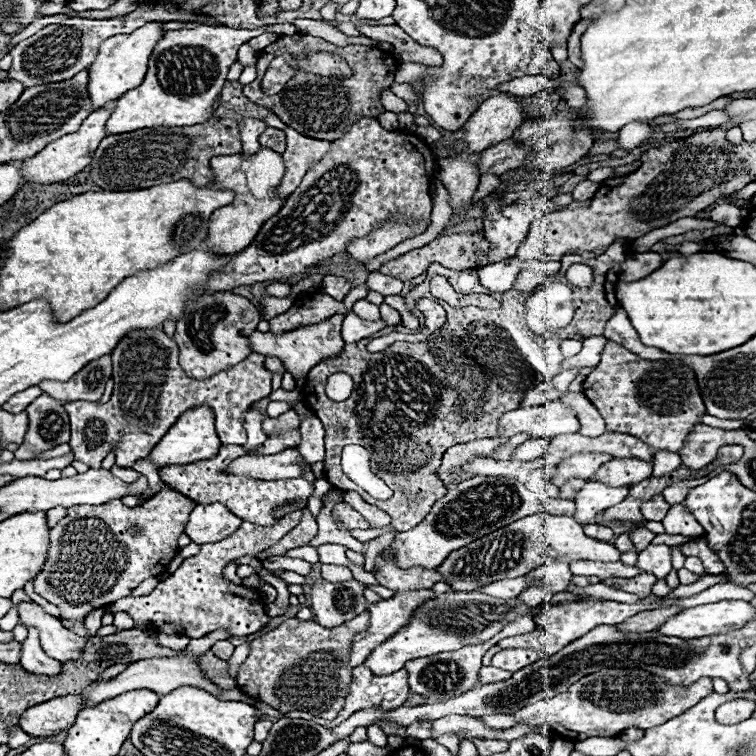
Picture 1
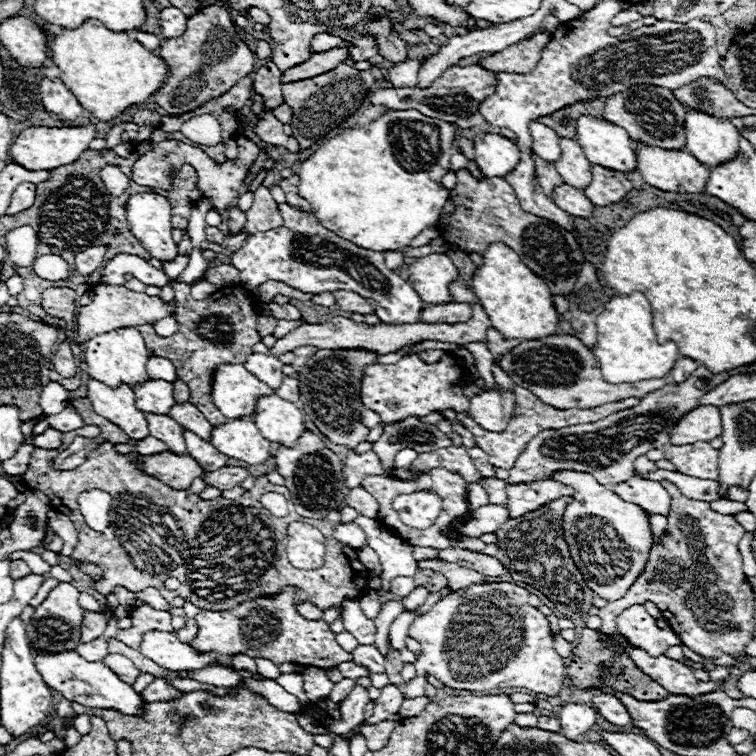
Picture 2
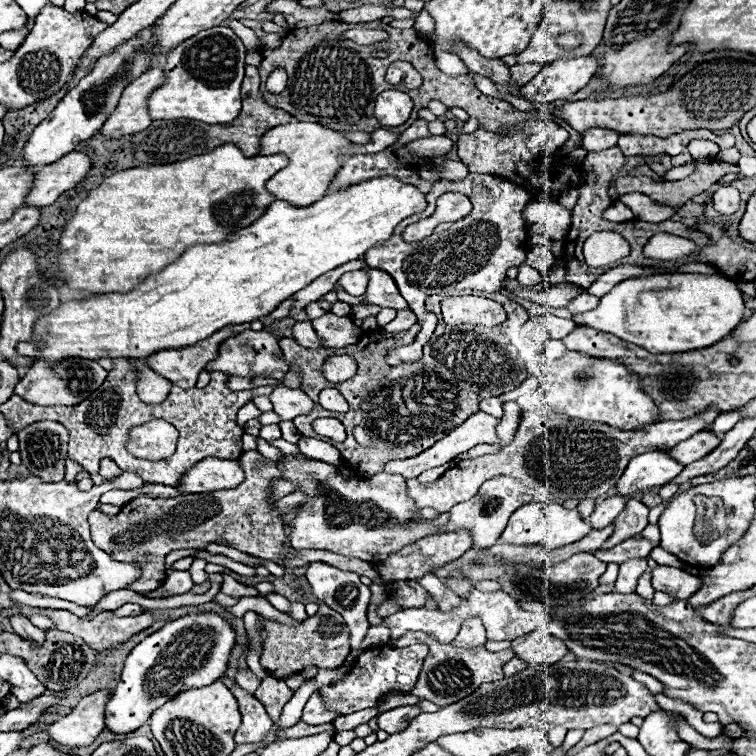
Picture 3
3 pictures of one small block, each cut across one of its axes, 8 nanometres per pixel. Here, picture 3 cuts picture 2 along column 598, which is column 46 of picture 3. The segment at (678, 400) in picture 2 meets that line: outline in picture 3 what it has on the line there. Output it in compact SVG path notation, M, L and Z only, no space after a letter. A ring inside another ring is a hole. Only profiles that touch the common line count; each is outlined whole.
M40 420L18 434L22 464L42 482L64 480L68 430L60 422Z

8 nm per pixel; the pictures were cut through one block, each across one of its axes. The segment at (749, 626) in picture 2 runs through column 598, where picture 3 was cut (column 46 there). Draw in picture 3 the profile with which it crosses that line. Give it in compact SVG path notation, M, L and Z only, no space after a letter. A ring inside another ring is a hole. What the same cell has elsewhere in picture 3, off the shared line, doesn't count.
M44 610L42 614L54 622L54 630L76 634L98 652L120 648L134 634L146 630L155 622L151 612L135 617L117 618L111 611L104 611L92 620L82 620L66 610Z

